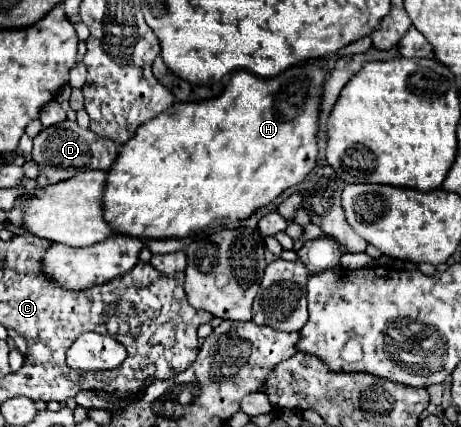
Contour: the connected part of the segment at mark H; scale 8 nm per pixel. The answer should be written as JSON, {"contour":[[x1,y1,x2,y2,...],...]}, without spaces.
{"contour":[[311,60,305,64,293,66,275,78,257,78,245,70,239,70,231,76,229,86,225,88,225,92,221,96,217,96,213,100,205,100,205,102,177,102,171,108,167,108,165,112,161,112,159,116,155,116,155,120,149,120,147,124,139,126,135,136,119,148,115,164,111,166,111,170,107,174,107,184,103,188,103,220,111,226,113,232,123,234,123,236,133,236,139,240,187,238,191,232,207,228,207,226,221,226,227,222,237,222,237,220,249,218,259,208,265,208,267,204,271,204,283,190,299,184,315,168,319,96,323,90,323,80,327,76,323,64,325,64,325,60]]}

